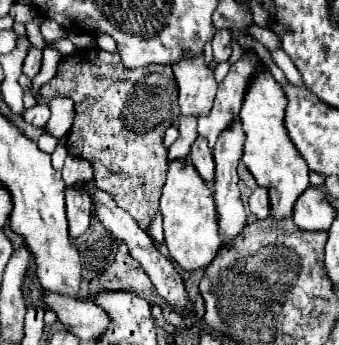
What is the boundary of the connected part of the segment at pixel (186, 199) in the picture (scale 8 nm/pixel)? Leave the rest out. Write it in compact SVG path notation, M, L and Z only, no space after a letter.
M187 159L171 161L167 171L167 181L163 185L161 195L161 215L165 229L165 243L169 247L169 255L177 265L189 273L197 269L205 269L219 247L223 245L219 229L217 229L217 209L213 201L211 187L201 179L193 163Z

